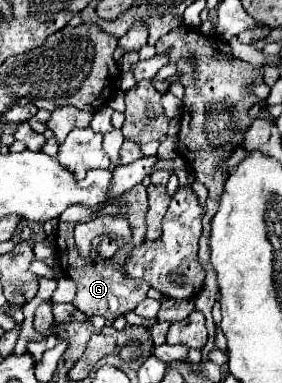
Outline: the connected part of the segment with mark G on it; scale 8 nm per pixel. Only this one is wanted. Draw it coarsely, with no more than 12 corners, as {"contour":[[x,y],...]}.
{"contour":[[74,223],[56,245],[76,283],[74,307],[110,321],[134,311],[150,285],[122,267],[78,267]]}

